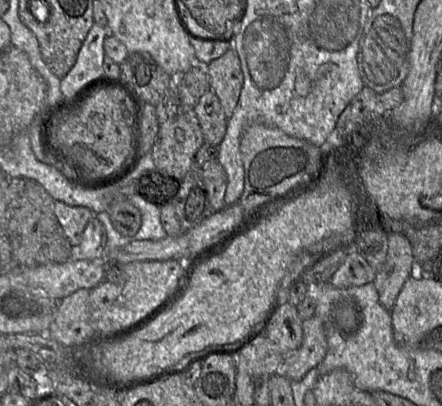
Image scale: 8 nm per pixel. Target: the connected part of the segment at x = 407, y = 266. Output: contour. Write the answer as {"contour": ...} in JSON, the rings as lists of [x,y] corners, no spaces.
{"contour":[[[388,232],[386,260],[373,282],[384,308],[393,308],[404,284],[414,273],[415,260],[410,241],[401,233]]]}

